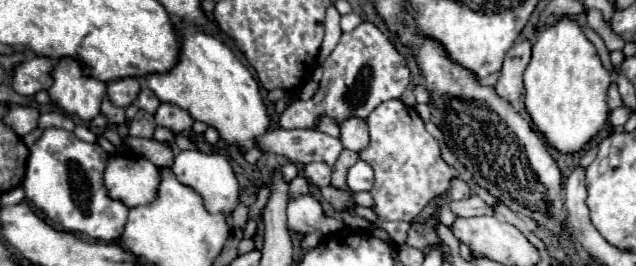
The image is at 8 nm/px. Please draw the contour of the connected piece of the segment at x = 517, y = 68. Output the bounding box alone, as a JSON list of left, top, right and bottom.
[495,42,531,102]

